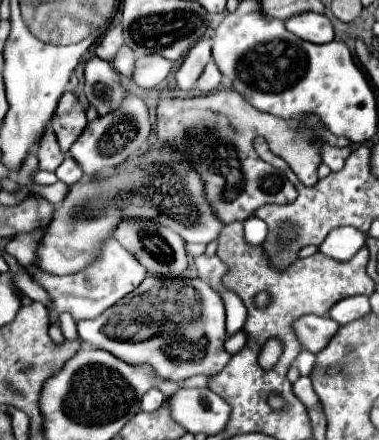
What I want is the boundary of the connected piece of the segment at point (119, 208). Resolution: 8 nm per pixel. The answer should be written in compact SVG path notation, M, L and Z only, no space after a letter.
M157 141L147 145L139 159L131 159L129 165L119 173L109 179L101 181L79 181L77 185L71 187L67 197L55 205L55 215L51 225L47 227L47 233L41 241L41 247L37 249L39 255L39 267L43 271L55 273L55 275L69 275L85 269L89 261L93 261L99 253L101 241L111 235L113 227L123 219L123 217L133 217L133 219L157 219L163 225L169 225L173 231L177 231L187 243L209 243L219 237L219 231L223 223L213 215L213 209L207 205L203 197L203 181L201 177L191 171L189 161L173 151L159 147Z

